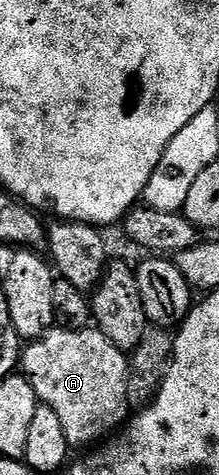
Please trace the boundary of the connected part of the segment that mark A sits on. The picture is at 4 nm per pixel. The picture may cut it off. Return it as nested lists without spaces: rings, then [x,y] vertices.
[[[55,327],[39,340],[25,345],[20,368],[32,382],[32,390],[36,390],[39,401],[60,414],[71,449],[78,450],[97,440],[105,441],[105,436],[109,432],[117,433],[131,415],[127,353],[112,346],[102,332],[69,332],[66,328]]]

